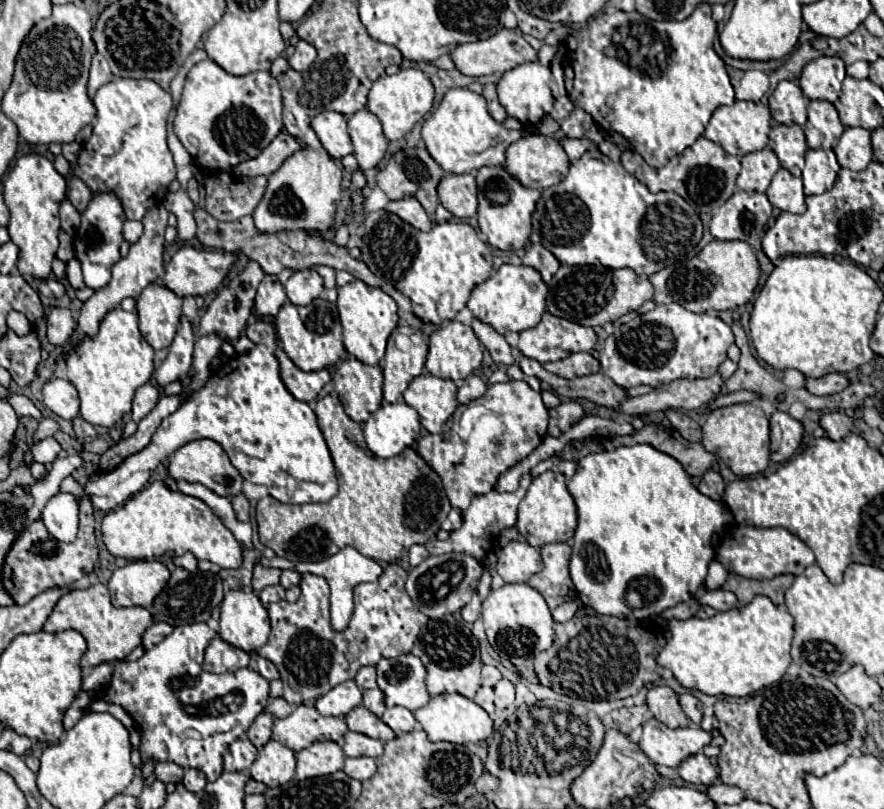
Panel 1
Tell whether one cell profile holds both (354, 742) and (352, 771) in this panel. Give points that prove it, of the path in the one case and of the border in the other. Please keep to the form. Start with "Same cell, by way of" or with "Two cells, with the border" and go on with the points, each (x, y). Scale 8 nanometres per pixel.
Two cells, with the border (346, 758), (355, 758), (362, 756), (376, 758)

